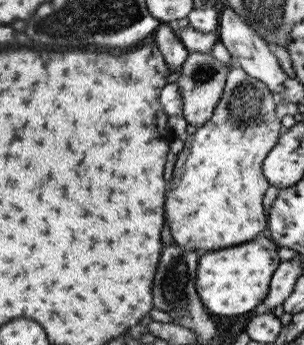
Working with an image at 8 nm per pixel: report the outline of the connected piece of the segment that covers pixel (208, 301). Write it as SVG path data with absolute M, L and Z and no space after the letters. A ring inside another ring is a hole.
M266 234L244 244L225 249L215 249L200 255L196 268L196 291L201 302L211 314L239 316L260 309L268 297L270 282L281 262L279 247Z

